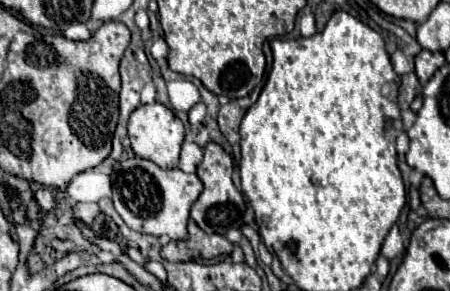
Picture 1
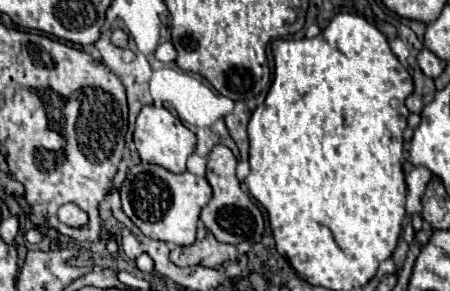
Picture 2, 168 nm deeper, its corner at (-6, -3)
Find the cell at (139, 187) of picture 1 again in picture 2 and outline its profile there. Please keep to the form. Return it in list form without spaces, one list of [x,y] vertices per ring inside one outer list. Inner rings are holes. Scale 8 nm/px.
[[[142,162],[128,170],[126,180],[120,186],[120,196],[124,212],[142,230],[144,236],[162,242],[174,242],[178,246],[190,246],[196,240],[200,210],[212,198],[212,188],[202,176],[194,176],[190,172],[172,174],[158,164]]]

